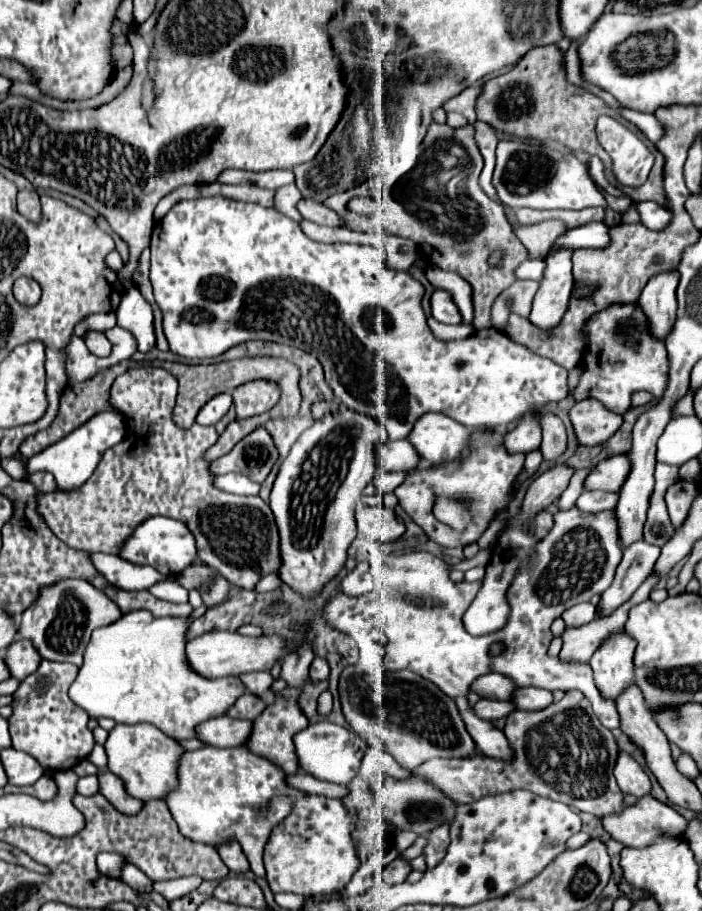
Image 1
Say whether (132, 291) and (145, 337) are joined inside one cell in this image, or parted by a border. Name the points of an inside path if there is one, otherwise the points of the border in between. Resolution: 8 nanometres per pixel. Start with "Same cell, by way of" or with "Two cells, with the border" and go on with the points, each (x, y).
Same cell, by way of (131, 318)

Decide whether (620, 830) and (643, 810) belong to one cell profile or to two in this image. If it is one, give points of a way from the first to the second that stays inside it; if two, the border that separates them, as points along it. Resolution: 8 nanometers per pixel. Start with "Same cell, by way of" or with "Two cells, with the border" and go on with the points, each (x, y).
Same cell, by way of (632, 817)

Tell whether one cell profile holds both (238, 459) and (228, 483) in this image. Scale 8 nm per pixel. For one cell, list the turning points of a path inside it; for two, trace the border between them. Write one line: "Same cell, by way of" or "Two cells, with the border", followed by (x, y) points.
Two cells, with the border (216, 475), (239, 473), (248, 476), (253, 482), (259, 483), (261, 485)

